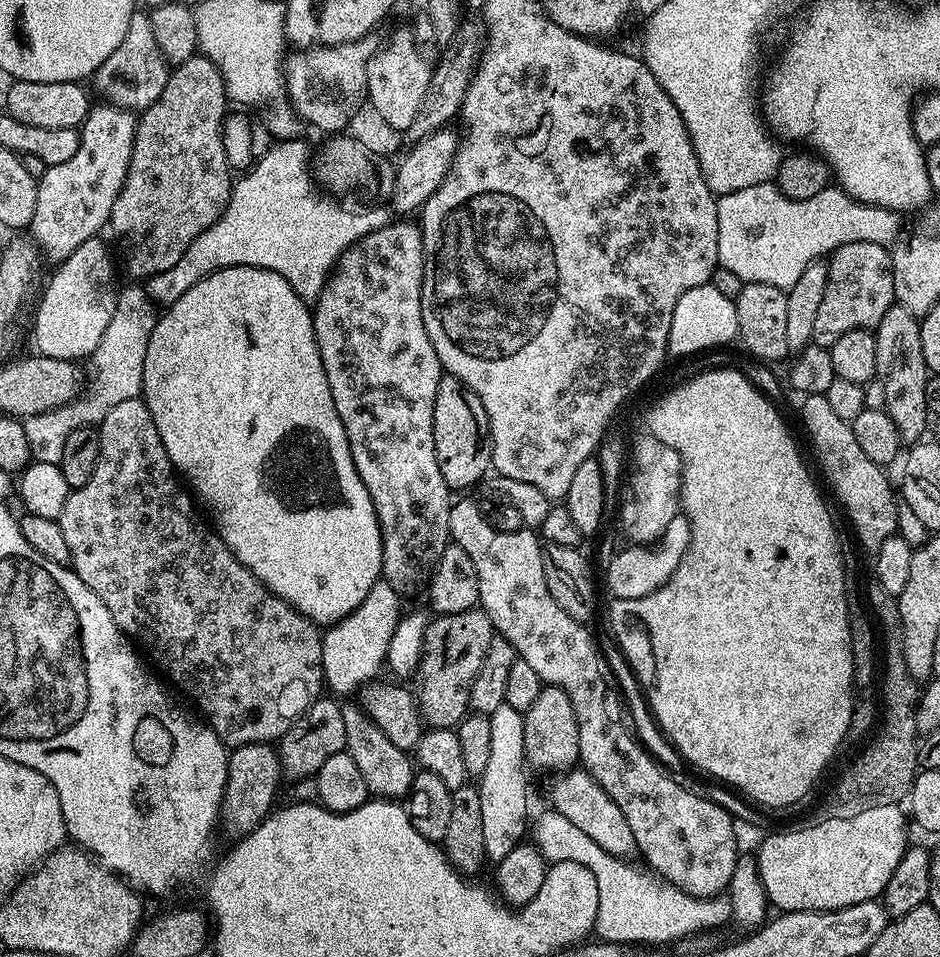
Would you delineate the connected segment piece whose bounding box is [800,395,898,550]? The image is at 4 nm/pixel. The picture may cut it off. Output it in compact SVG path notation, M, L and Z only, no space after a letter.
M804 396L800 404L800 420L804 423L804 428L808 431L808 440L812 443L812 448L816 451L816 460L820 463L820 468L824 471L824 476L828 479L830 487L836 491L836 496L840 499L840 504L844 507L844 512L848 515L848 520L852 523L852 528L856 531L855 539L861 549L869 548L875 550L886 542L886 538L897 535L896 530L896 500L897 493L894 491L894 484L888 481L888 476L881 465L870 462L866 458L862 446L858 446L858 438L854 438L854 430L849 421L838 418L838 414L830 407L830 402L826 402L823 396Z

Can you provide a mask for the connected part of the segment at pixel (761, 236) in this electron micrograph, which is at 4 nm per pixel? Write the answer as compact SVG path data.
M775 183L746 186L746 190L719 197L716 209L719 267L738 274L745 284L766 282L766 286L786 290L798 282L806 266L850 242L874 242L891 249L901 239L901 213L858 202L839 186L830 186L822 194L805 200L786 198Z

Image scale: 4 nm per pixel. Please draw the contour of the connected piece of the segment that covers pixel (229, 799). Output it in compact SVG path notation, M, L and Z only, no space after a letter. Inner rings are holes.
M248 743L233 749L229 753L227 784L218 821L221 833L224 832L230 840L237 840L255 830L271 813L272 802L283 776L279 753L271 743Z

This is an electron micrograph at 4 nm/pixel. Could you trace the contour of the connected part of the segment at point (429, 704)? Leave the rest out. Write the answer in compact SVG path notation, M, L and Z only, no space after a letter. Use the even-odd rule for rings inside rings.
M482 610L450 614L449 616L437 615L429 619L428 629L424 631L424 653L420 656L420 665L416 667L414 681L414 695L416 703L420 705L420 714L425 725L432 728L451 728L469 715L470 690L478 670L482 670L482 660L486 658L486 650L490 650L490 642L494 629L490 618Z

